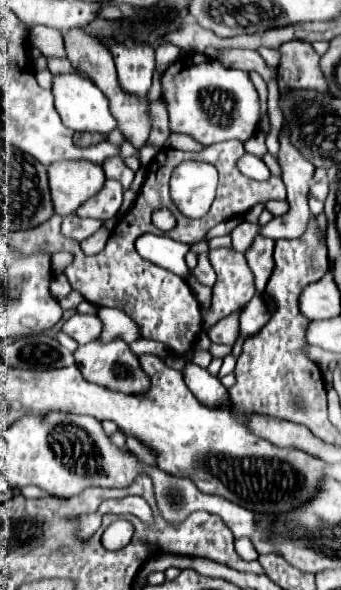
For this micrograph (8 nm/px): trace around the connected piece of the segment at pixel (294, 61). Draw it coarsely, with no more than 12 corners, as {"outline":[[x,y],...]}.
{"outline":[[309,42],[277,48],[279,92],[325,92],[319,54]]}

